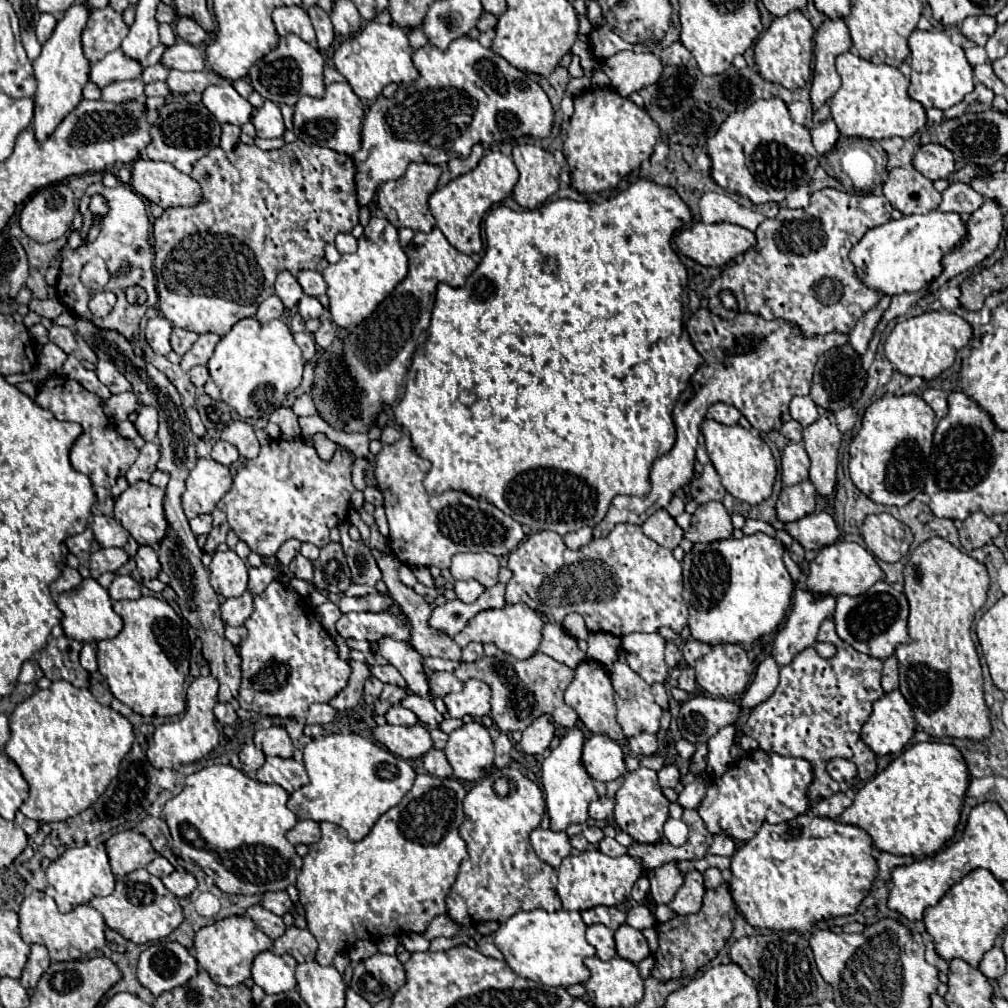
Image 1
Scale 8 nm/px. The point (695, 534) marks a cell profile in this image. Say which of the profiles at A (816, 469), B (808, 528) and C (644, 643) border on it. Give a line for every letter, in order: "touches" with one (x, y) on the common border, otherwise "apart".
A: apart
B: apart
C: apart

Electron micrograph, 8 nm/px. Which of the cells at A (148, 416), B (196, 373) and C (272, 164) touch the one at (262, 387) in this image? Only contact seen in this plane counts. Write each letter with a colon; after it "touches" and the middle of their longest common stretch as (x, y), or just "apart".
A: apart
B: touches (208, 370)
C: touches (236, 322)

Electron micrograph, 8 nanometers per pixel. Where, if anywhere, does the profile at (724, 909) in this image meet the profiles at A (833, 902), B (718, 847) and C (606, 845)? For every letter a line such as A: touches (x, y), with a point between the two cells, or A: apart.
A: touches (731, 897)
B: apart
C: apart

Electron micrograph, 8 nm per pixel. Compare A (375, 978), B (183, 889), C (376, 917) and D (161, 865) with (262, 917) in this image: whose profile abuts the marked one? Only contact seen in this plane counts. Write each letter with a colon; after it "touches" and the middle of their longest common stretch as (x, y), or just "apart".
A: apart
B: apart
C: apart
D: apart

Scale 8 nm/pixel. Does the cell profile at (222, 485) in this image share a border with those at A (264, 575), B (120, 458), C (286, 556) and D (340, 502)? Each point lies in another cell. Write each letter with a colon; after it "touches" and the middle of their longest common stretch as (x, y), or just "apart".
A: apart
B: apart
C: apart
D: touches (226, 492)

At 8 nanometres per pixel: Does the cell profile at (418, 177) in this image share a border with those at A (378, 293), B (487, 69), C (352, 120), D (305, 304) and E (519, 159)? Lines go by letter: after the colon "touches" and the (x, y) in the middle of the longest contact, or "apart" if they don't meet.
A: touches (389, 221)
B: touches (404, 173)
C: apart
D: apart
E: apart

